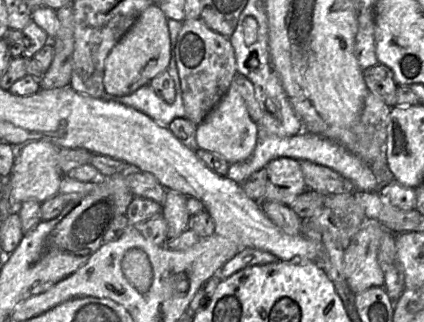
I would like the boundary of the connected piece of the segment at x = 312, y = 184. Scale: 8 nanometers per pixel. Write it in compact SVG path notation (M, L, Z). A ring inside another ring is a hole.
M308 160L299 161L307 189L323 194L343 194L357 190L354 184L332 169Z

